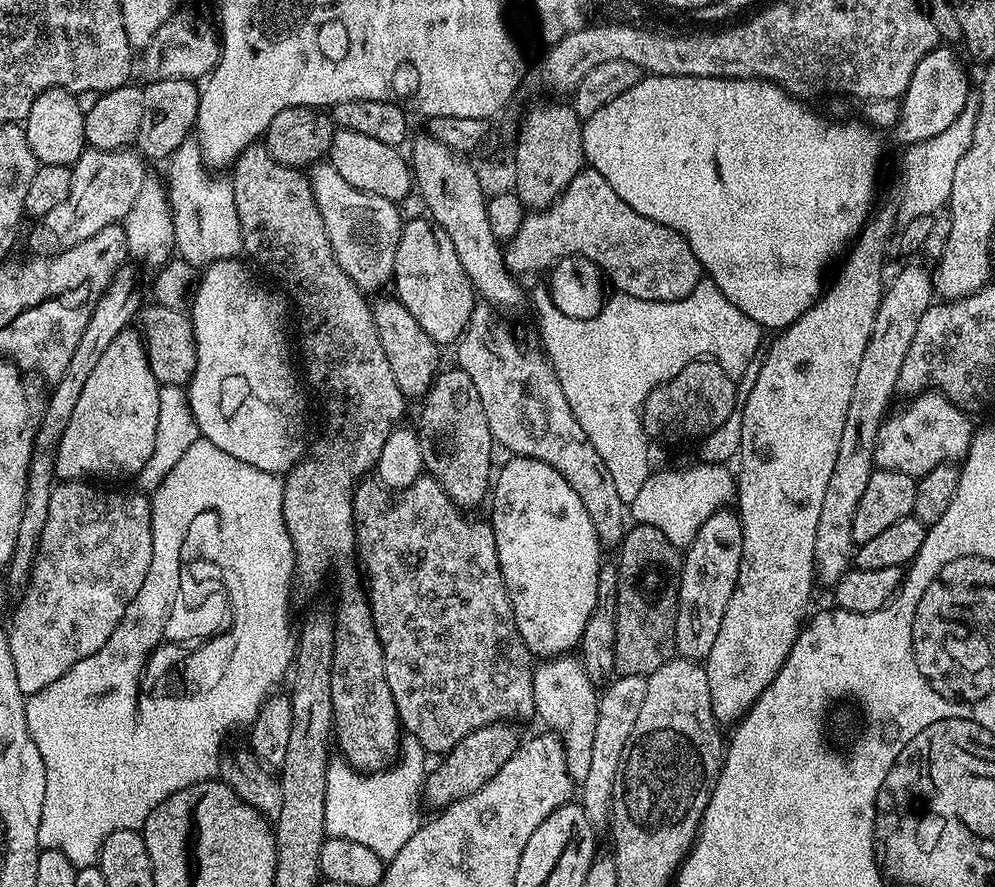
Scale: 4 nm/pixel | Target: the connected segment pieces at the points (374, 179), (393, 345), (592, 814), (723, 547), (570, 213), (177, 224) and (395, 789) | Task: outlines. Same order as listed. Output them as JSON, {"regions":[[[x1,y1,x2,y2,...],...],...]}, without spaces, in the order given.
{"regions":[[[337,128,334,138,330,142,327,159,334,166,334,170,338,170,338,174,342,174,342,178,346,178,346,182,350,182,350,186,354,186,358,190,366,190,370,194,378,194,378,198,401,202,400,200,407,198,408,191,413,191,414,177,405,153,403,156,400,151,401,149,397,146,386,146,386,142,378,142,378,138,358,134,355,130]],[[391,295,383,296,376,298,381,298,381,300,373,299,370,304,374,326,378,330,378,339,382,342,382,351,386,353,386,362,390,362,394,382,398,382,402,394,409,401,419,401,430,390,432,379,435,378,441,367,441,349,430,338,430,334,426,334,426,330,422,330,422,326,418,326,414,314,410,314,410,310,406,310,406,306,402,306,400,300]],[[617,675,608,686,598,696,598,726,594,726,594,751,590,758,590,770,578,788,578,803,584,807,586,818,590,818,593,828,597,830,609,827,612,795,616,781,620,778,620,764,630,742,630,730,634,730,634,721,646,699,645,677]],[[717,510,714,514,710,514,710,518,702,522,698,534,682,556,682,571,678,577,680,597,676,611,676,651,685,660,707,661,710,650,718,638,718,630,722,630,722,614,726,614,730,594,734,594,734,586,738,582,744,535,739,515,735,511,728,511,732,510]],[[585,166,566,186,566,190,548,208,532,210,518,226,514,238,507,241,504,248,504,261,513,274,536,272,540,267,551,265,563,256,585,256,600,267,607,283,612,284,617,293,654,302,670,302,689,296,702,279,702,269,694,250,674,230,638,214,614,190,610,182,598,174,591,166]],[[189,138,174,150,166,161,168,167,168,200,172,204,175,251,178,256,203,270,219,260,230,260,241,255,244,239,240,233,238,210,234,206,231,179,213,174,206,167,195,139]],[[405,739,400,746,398,762,382,772,357,772,343,758,329,759,326,770,326,818,328,836,346,838,374,850,382,858,391,858,414,838,420,829,422,793,426,779,426,753,417,740]]]}

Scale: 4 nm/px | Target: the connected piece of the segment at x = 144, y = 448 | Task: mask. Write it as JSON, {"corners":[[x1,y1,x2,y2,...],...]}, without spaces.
{"corners":[[139,331,118,334,94,365,86,386,82,386,74,414,70,414,70,422,56,446,55,475,61,481,88,477,96,482,139,477,142,466,154,454,161,387,150,370]]}

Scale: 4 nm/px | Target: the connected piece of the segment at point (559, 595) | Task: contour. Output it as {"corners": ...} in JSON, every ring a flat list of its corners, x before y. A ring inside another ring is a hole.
{"corners":[[512,456,501,466,500,473,495,473,491,500,490,523,498,546,498,562,522,642,526,642,536,658,571,653,579,645,586,622,590,622,590,614,596,609,594,598,598,594,598,574,602,563,602,545,594,530,594,522,590,522,590,514,586,514,586,506,582,506,582,498,570,490,570,482,566,482,554,466,538,462,538,458]]}

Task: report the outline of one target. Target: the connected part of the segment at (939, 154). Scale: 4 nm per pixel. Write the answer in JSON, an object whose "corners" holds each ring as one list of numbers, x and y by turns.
{"corners":[[970,95,957,120,947,126,946,130,924,141,909,143,904,148,904,193,900,196,900,216,898,212,901,225,909,224,914,218,935,217,947,205,950,190,954,186,954,170,958,167,962,154,970,150,979,109,979,95]]}

